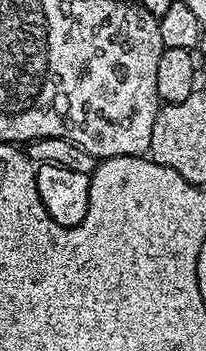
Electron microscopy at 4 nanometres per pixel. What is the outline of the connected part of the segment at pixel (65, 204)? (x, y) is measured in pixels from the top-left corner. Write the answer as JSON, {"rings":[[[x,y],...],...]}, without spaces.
{"rings":[[[36,140],[29,145],[28,152],[37,161],[38,189],[44,210],[48,210],[50,217],[65,228],[75,228],[84,222],[88,214],[90,183],[96,167],[95,157],[67,140]]]}

